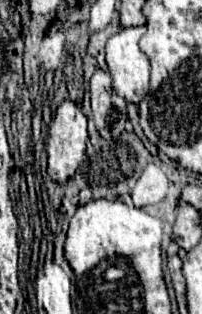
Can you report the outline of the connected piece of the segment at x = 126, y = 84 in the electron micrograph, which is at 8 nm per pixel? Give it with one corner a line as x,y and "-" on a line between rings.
145,26
135,28
121,28
119,34
111,36
107,42
107,66
113,78
113,90
127,102
127,104
139,104
147,90
149,90
149,60
139,50
139,38
147,32

